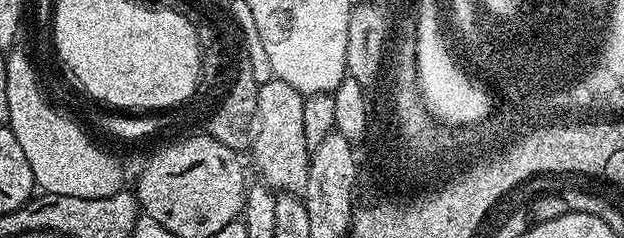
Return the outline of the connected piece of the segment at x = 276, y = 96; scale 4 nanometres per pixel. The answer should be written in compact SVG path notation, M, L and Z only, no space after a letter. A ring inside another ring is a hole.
M265 81L258 93L255 136L251 154L261 177L270 190L282 194L300 194L308 179L311 151L303 133L303 103L305 97L291 83Z

